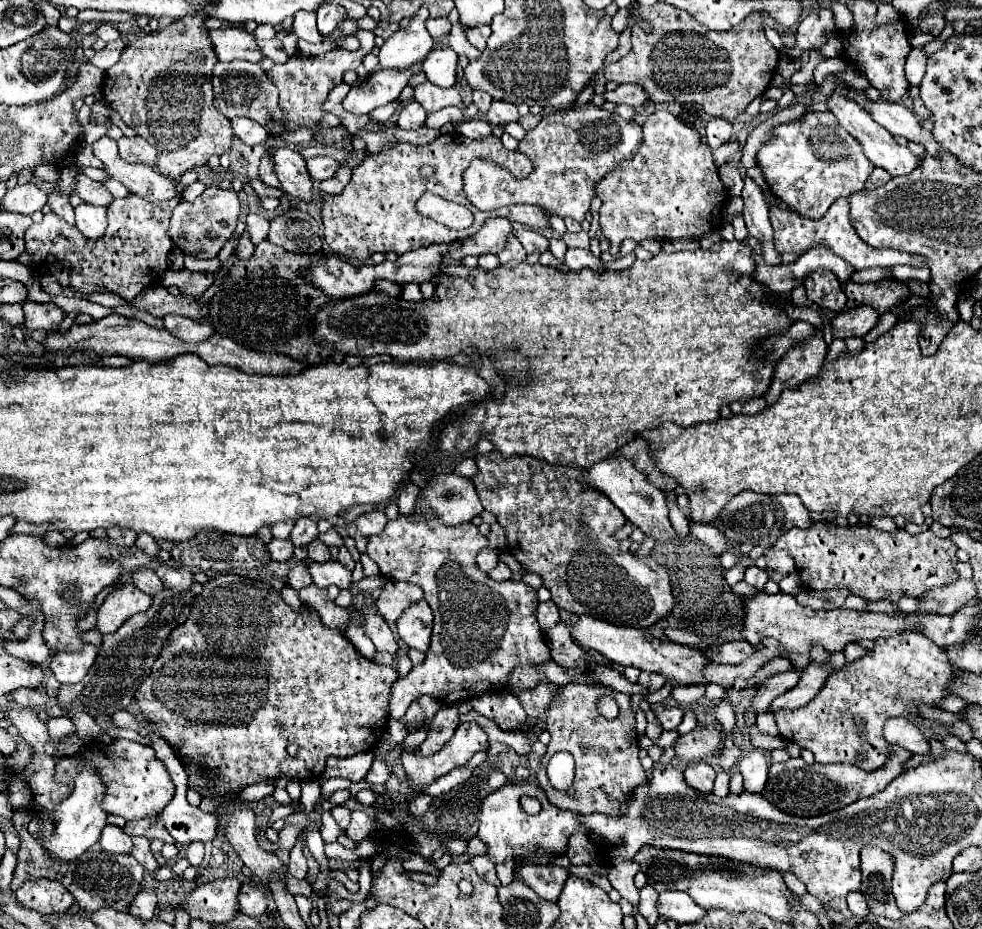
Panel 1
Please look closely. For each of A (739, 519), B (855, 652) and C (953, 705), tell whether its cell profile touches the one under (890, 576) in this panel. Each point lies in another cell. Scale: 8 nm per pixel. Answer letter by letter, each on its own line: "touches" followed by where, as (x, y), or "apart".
A: touches (789, 529)
B: apart
C: apart

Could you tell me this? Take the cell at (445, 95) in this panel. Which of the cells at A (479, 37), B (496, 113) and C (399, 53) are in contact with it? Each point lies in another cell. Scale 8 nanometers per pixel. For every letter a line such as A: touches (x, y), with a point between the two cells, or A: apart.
A: apart
B: apart
C: apart

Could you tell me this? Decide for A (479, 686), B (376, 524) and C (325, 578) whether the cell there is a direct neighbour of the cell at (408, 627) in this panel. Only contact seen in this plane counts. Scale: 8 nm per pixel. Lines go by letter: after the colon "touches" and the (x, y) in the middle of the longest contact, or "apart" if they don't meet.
A: touches (432, 622)
B: apart
C: apart

